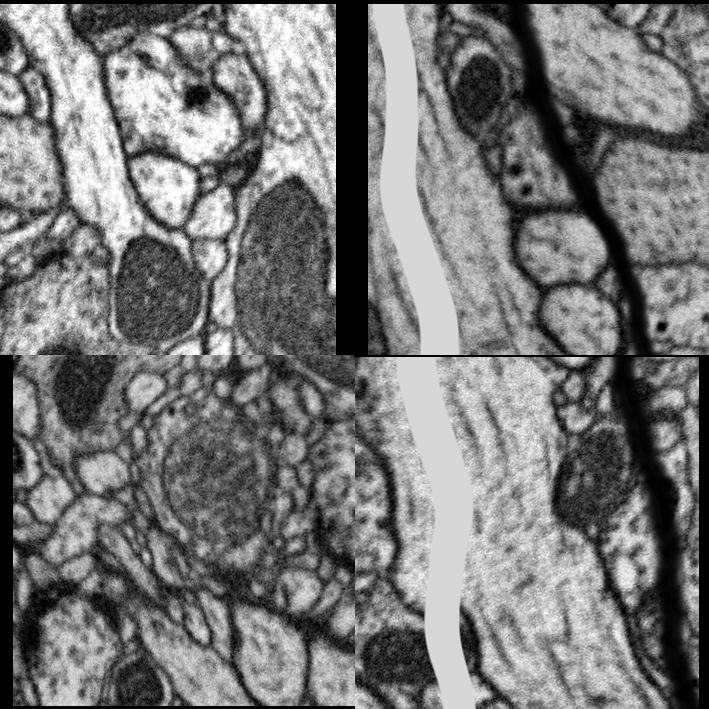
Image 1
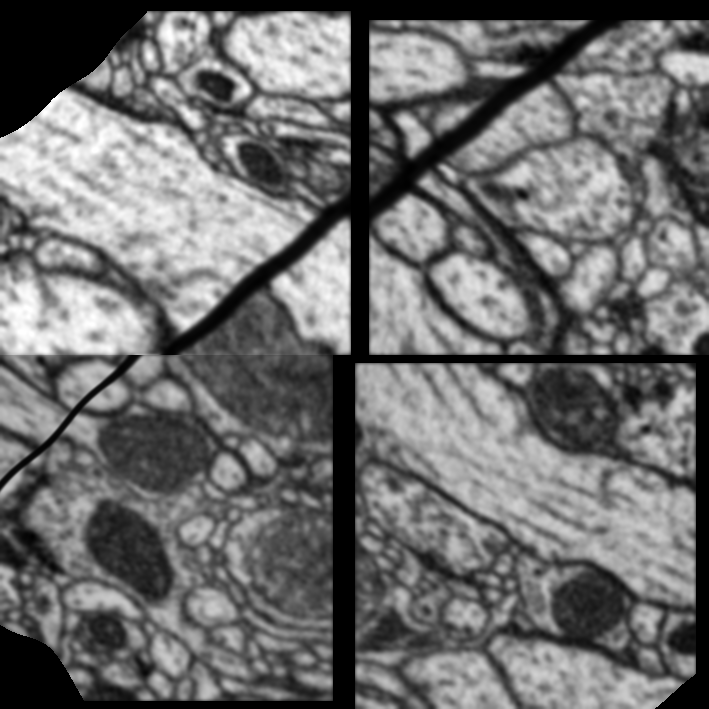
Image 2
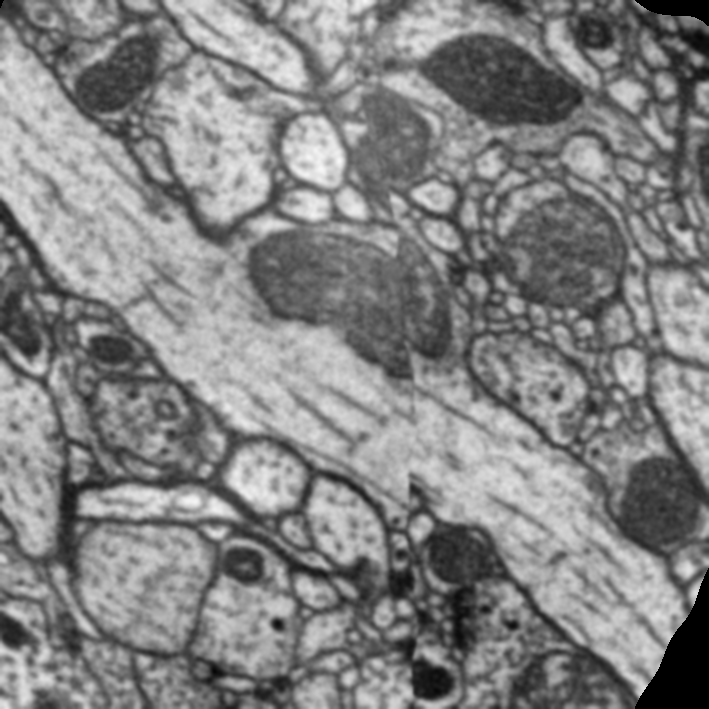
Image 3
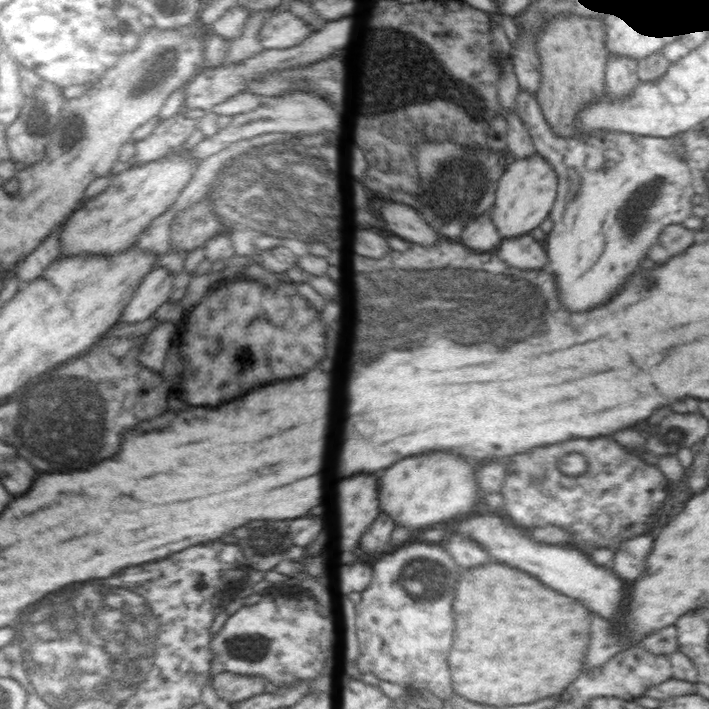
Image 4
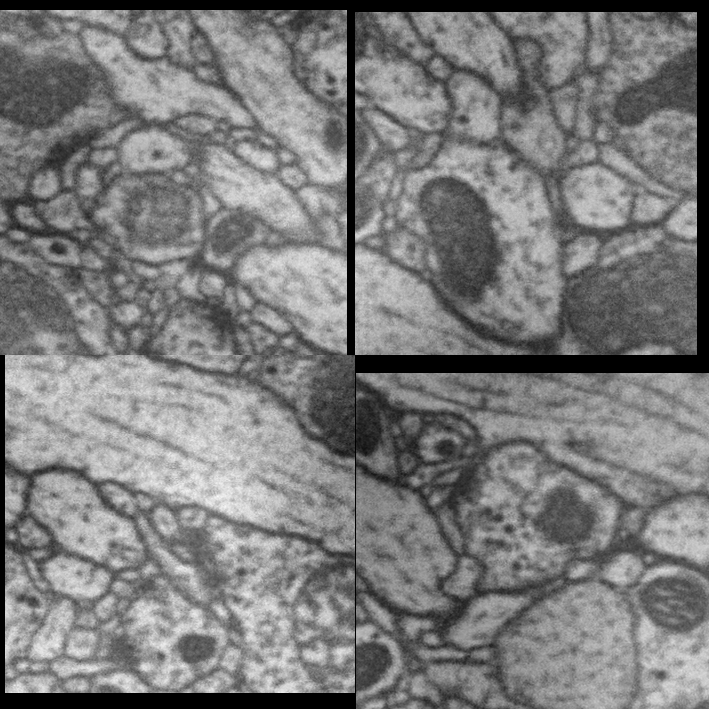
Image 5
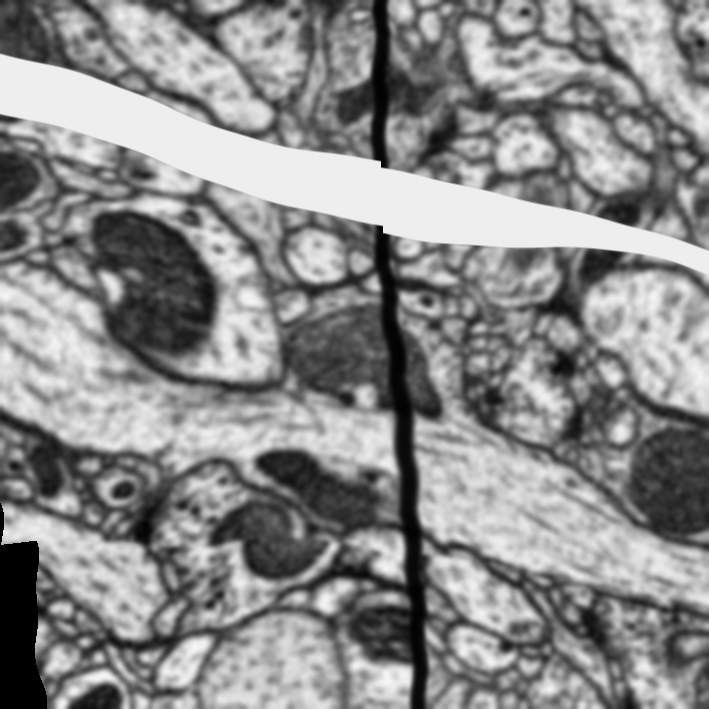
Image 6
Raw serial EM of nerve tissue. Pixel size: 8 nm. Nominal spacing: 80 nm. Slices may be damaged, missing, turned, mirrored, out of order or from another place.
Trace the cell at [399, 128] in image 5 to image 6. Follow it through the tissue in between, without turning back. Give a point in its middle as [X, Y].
[75, 180]

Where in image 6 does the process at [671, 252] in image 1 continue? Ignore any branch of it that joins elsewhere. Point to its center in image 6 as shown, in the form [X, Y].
[269, 680]

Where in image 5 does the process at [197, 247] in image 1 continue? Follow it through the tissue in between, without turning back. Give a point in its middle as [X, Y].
[648, 208]

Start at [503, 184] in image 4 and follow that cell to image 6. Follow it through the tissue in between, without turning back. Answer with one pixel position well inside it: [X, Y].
[317, 257]

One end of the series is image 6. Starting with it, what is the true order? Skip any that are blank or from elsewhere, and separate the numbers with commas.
6, 5, 4, 3, 2, 1

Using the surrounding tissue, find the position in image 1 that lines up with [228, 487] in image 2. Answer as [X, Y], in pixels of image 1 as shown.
[211, 359]

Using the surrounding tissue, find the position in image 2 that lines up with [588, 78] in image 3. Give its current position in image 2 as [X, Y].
[144, 614]

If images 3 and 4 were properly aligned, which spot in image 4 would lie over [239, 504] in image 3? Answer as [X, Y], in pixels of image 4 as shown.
[449, 513]

